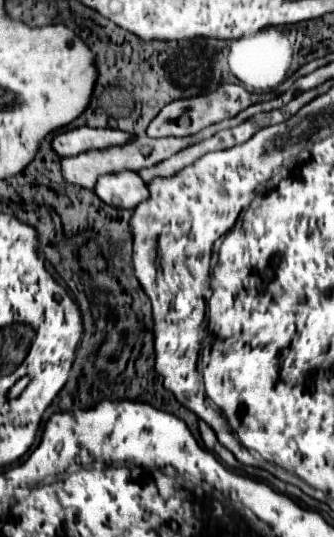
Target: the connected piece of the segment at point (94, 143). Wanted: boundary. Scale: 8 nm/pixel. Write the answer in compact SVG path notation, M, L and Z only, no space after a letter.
M74 128L68 132L62 132L54 138L52 146L62 156L74 156L82 154L86 150L102 150L102 146L122 146L122 142L128 142L132 134L122 130L96 130L96 128Z

